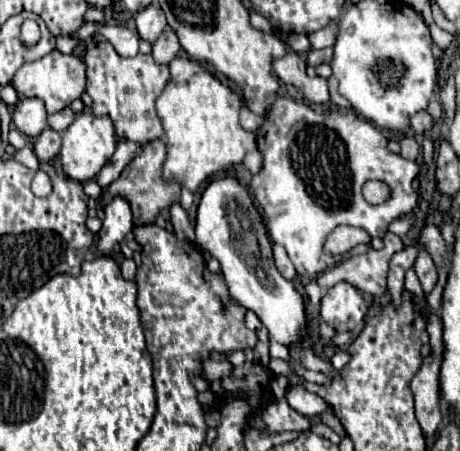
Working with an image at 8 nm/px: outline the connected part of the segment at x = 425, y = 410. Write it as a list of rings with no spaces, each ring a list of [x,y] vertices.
[[[430,311],[430,323],[426,325],[430,335],[430,355],[424,357],[420,371],[414,375],[410,387],[416,401],[416,419],[424,435],[434,435],[440,421],[440,367],[442,367],[442,319],[438,313]]]

